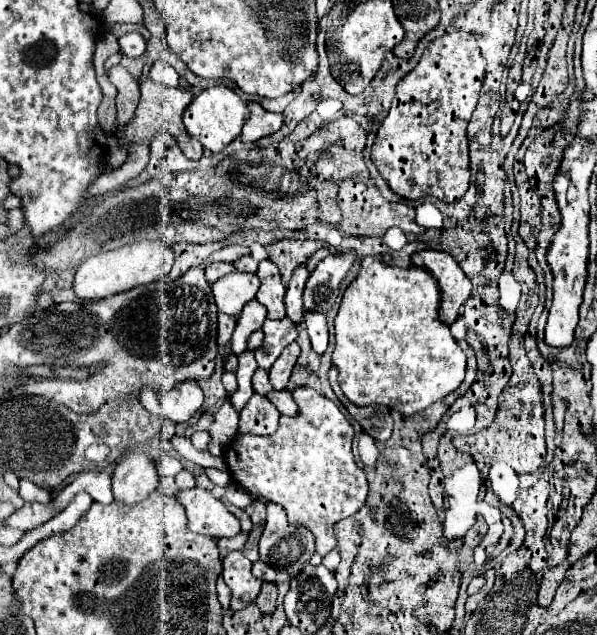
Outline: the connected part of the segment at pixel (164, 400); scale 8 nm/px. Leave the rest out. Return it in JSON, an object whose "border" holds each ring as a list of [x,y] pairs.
{"border":[[[186,381],[184,385],[176,385],[176,389],[158,395],[164,417],[168,417],[174,423],[186,423],[190,417],[194,417],[204,403],[202,389],[196,381]]]}

